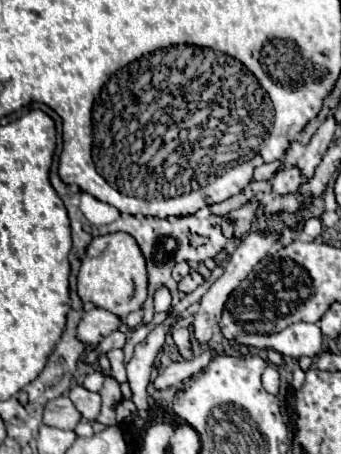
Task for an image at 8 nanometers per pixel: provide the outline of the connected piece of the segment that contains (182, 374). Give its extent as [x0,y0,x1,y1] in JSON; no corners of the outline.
[153,348,214,390]

